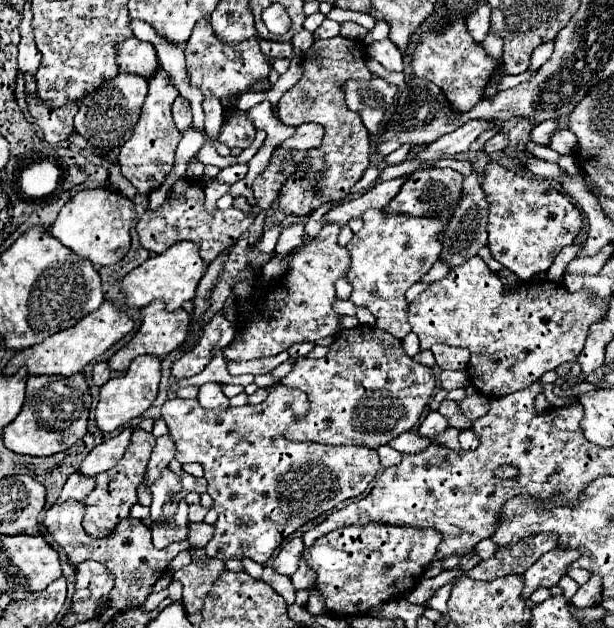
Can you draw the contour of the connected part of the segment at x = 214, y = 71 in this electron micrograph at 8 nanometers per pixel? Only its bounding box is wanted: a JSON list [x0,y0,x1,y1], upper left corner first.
[185,20,271,98]

